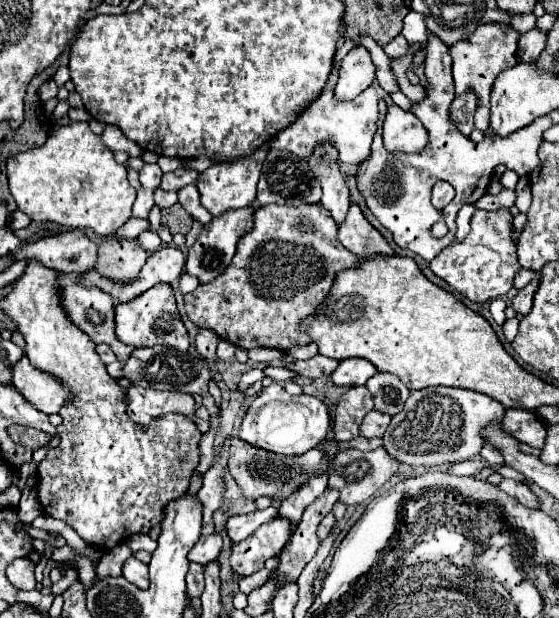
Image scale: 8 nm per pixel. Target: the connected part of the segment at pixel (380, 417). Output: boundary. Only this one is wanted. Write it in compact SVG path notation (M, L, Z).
M370 411L360 425L360 437L366 437L366 439L382 437L388 423L390 423L390 415L380 413L380 411Z

